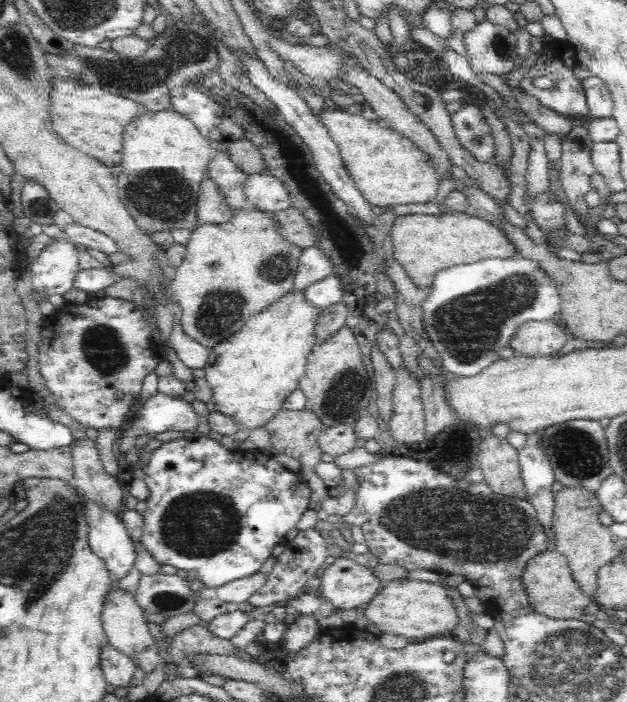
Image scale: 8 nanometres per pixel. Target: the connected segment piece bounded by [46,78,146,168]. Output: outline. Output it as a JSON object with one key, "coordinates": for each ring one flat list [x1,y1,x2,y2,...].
{"coordinates":[[53,78,48,92,46,106,50,129,73,148,97,158,102,165,110,168,121,164,122,128,135,114,146,112,128,98,121,98,101,88,76,85,70,81]]}

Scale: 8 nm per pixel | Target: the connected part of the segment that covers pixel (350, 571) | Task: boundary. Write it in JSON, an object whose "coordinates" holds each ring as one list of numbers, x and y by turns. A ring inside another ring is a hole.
{"coordinates":[[342,557,335,559,321,580,316,593,321,603,330,602,335,609,343,610,363,607,381,585,371,570]]}

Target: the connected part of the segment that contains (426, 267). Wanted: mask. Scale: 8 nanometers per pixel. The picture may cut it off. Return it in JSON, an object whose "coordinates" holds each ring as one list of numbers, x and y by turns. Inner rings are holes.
{"coordinates":[[452,212,440,216,406,214,396,216,390,230,393,259,418,289,425,290,437,270,465,265,487,258,512,258,516,252,499,230,469,212]]}

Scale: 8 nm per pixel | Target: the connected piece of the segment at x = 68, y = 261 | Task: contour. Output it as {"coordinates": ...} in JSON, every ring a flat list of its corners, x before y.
{"coordinates":[[61,236,33,260,28,270,30,284,34,291,46,297,64,295,73,287,73,274,78,269,75,244]]}

